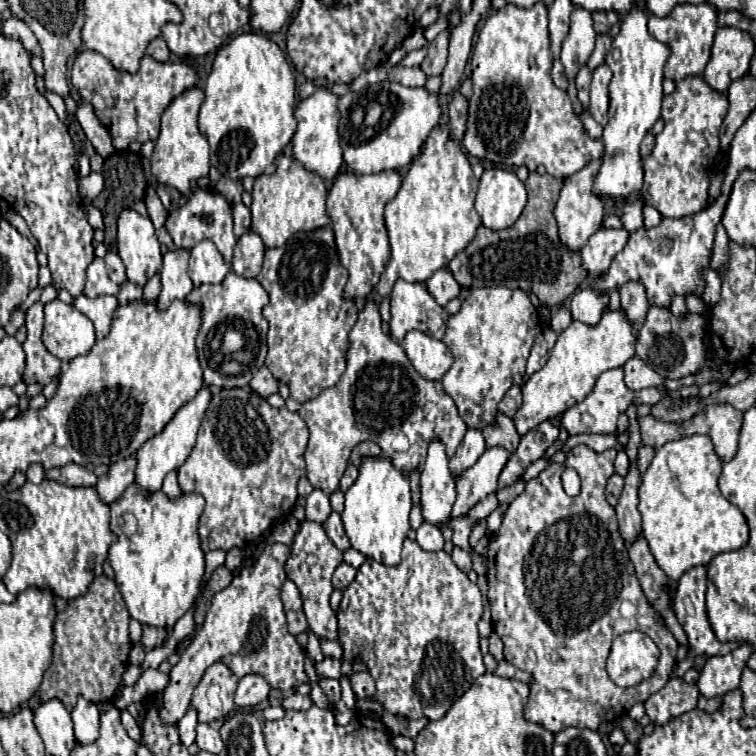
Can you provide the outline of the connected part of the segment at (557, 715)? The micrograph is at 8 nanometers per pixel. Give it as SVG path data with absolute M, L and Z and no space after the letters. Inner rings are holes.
M576 445L574 449L570 449L566 465L574 467L582 479L580 495L568 497L560 481L562 465L548 465L538 477L530 479L524 493L520 493L510 503L500 531L490 537L488 545L488 601L492 609L494 631L504 643L504 659L532 675L532 681L528 683L530 699L524 707L524 717L530 723L538 723L552 733L558 733L566 727L596 731L602 721L618 719L622 713L628 713L634 703L646 701L652 693L662 689L676 665L678 641L660 621L658 611L644 597L628 559L628 549L620 539L614 507L608 505L604 495L606 481L614 473L616 453L616 449L596 453L586 445ZM624 599L632 601L638 609L636 625L634 619L624 619L618 611ZM634 629L652 637L652 641L660 649L660 663L652 681L644 681L644 685L636 685L632 689L620 689L606 673L606 659L612 641L618 635Z

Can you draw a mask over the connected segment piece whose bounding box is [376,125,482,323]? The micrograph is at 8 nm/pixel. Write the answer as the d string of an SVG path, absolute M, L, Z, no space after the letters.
M446 125L436 127L426 139L422 153L410 163L408 173L402 177L400 191L388 201L384 211L390 237L390 261L376 285L382 295L379 306L382 321L390 321L390 291L398 279L408 283L426 281L474 239L482 223L474 209L476 189L478 181L472 175L468 155L448 137Z

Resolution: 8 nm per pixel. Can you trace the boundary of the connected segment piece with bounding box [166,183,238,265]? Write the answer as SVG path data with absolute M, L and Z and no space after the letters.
M192 183L192 189L194 189L194 193L192 193L190 201L184 207L180 207L178 211L172 211L170 217L166 219L166 229L172 235L174 243L182 249L188 249L188 241L210 239L218 247L218 251L222 253L224 261L230 265L236 241L238 241L232 233L232 209L226 203L226 199L220 197L218 193L200 189L200 187L196 187L196 183Z

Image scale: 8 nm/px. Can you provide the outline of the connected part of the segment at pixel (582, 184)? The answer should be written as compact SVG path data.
M600 159L590 161L584 169L574 173L572 177L568 177L564 181L560 199L556 203L554 217L556 217L556 223L558 223L558 235L560 235L560 241L570 251L580 251L588 243L588 239L602 227L604 201L592 193L592 183L594 183L594 177L596 177L598 169L600 169Z

